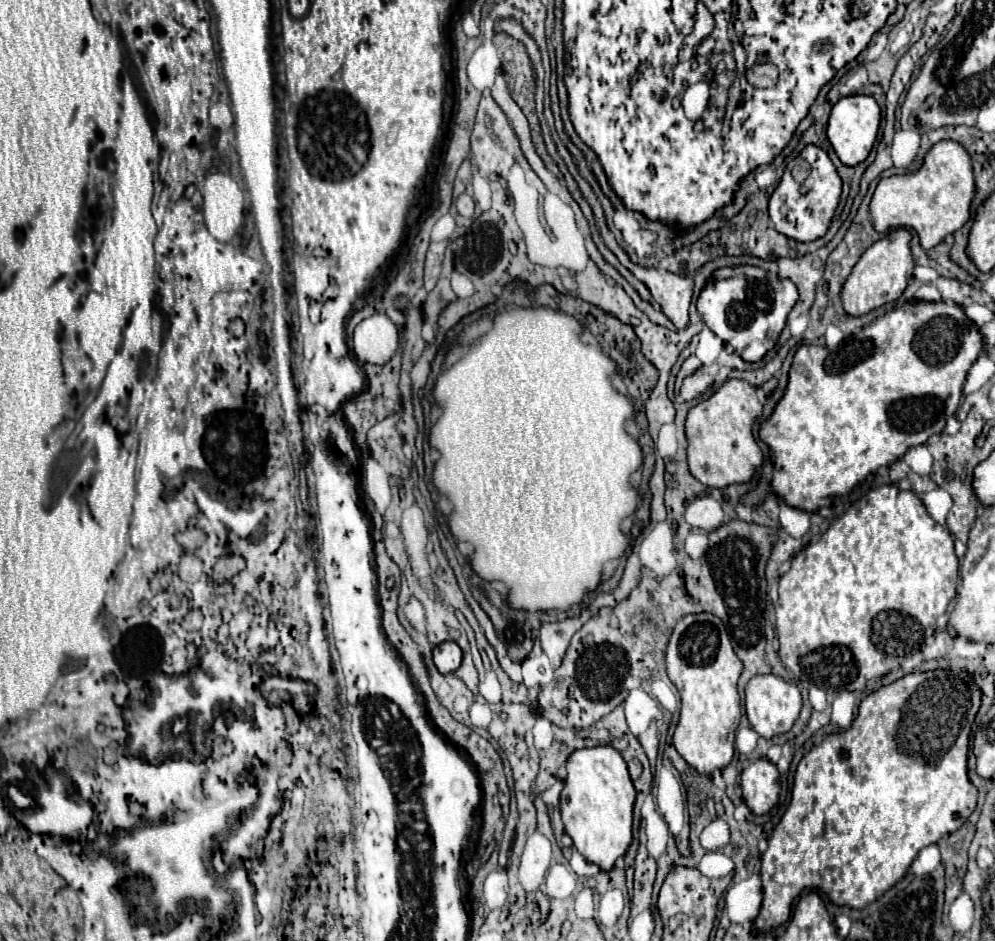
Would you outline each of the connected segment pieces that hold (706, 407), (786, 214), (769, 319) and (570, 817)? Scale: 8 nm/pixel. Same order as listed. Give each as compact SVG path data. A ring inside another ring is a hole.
M728 380L714 396L696 404L686 418L688 470L708 488L726 488L730 484L748 484L762 466L762 450L754 440L752 426L762 416L762 404L744 380Z
M810 144L798 154L796 160L792 160L788 164L778 188L770 196L768 214L774 222L774 228L780 234L784 234L786 238L792 238L796 242L814 242L828 232L832 218L836 214L838 202L840 202L840 194L842 194L842 180L836 172L836 166L832 164L832 160L828 158L828 154L822 148ZM800 160L806 160L812 166L810 174L804 182L796 182L794 176L792 176L794 164L800 162Z
M736 266L716 270L702 290L696 306L704 324L730 344L744 362L758 362L776 346L796 302L798 290L790 280L772 278L766 270L756 266Z
M612 746L582 748L570 754L566 762L568 778L564 780L564 790L560 794L560 810L566 834L572 838L574 848L592 864L602 870L612 870L614 862L626 854L632 844L632 808L636 800L636 790L632 786L624 758Z

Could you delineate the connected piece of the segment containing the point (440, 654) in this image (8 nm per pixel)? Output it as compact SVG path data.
M442 642L442 644L434 646L434 664L444 674L458 670L460 664L462 664L462 650L460 650L460 646L452 644L452 642Z

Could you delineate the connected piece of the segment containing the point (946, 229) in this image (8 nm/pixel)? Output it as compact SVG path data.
M942 140L926 154L924 164L910 174L882 178L872 202L870 216L878 232L890 228L914 228L920 236L922 248L930 250L948 234L954 234L970 220L970 204L976 196L976 182L972 172L972 158L962 144Z

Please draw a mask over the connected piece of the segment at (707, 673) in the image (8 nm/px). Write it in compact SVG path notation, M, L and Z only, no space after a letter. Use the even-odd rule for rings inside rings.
M714 614L684 616L666 648L668 676L680 692L682 710L674 732L674 746L680 756L698 772L712 774L730 764L734 756L736 728L742 718L738 678L742 660L736 656L722 620Z

